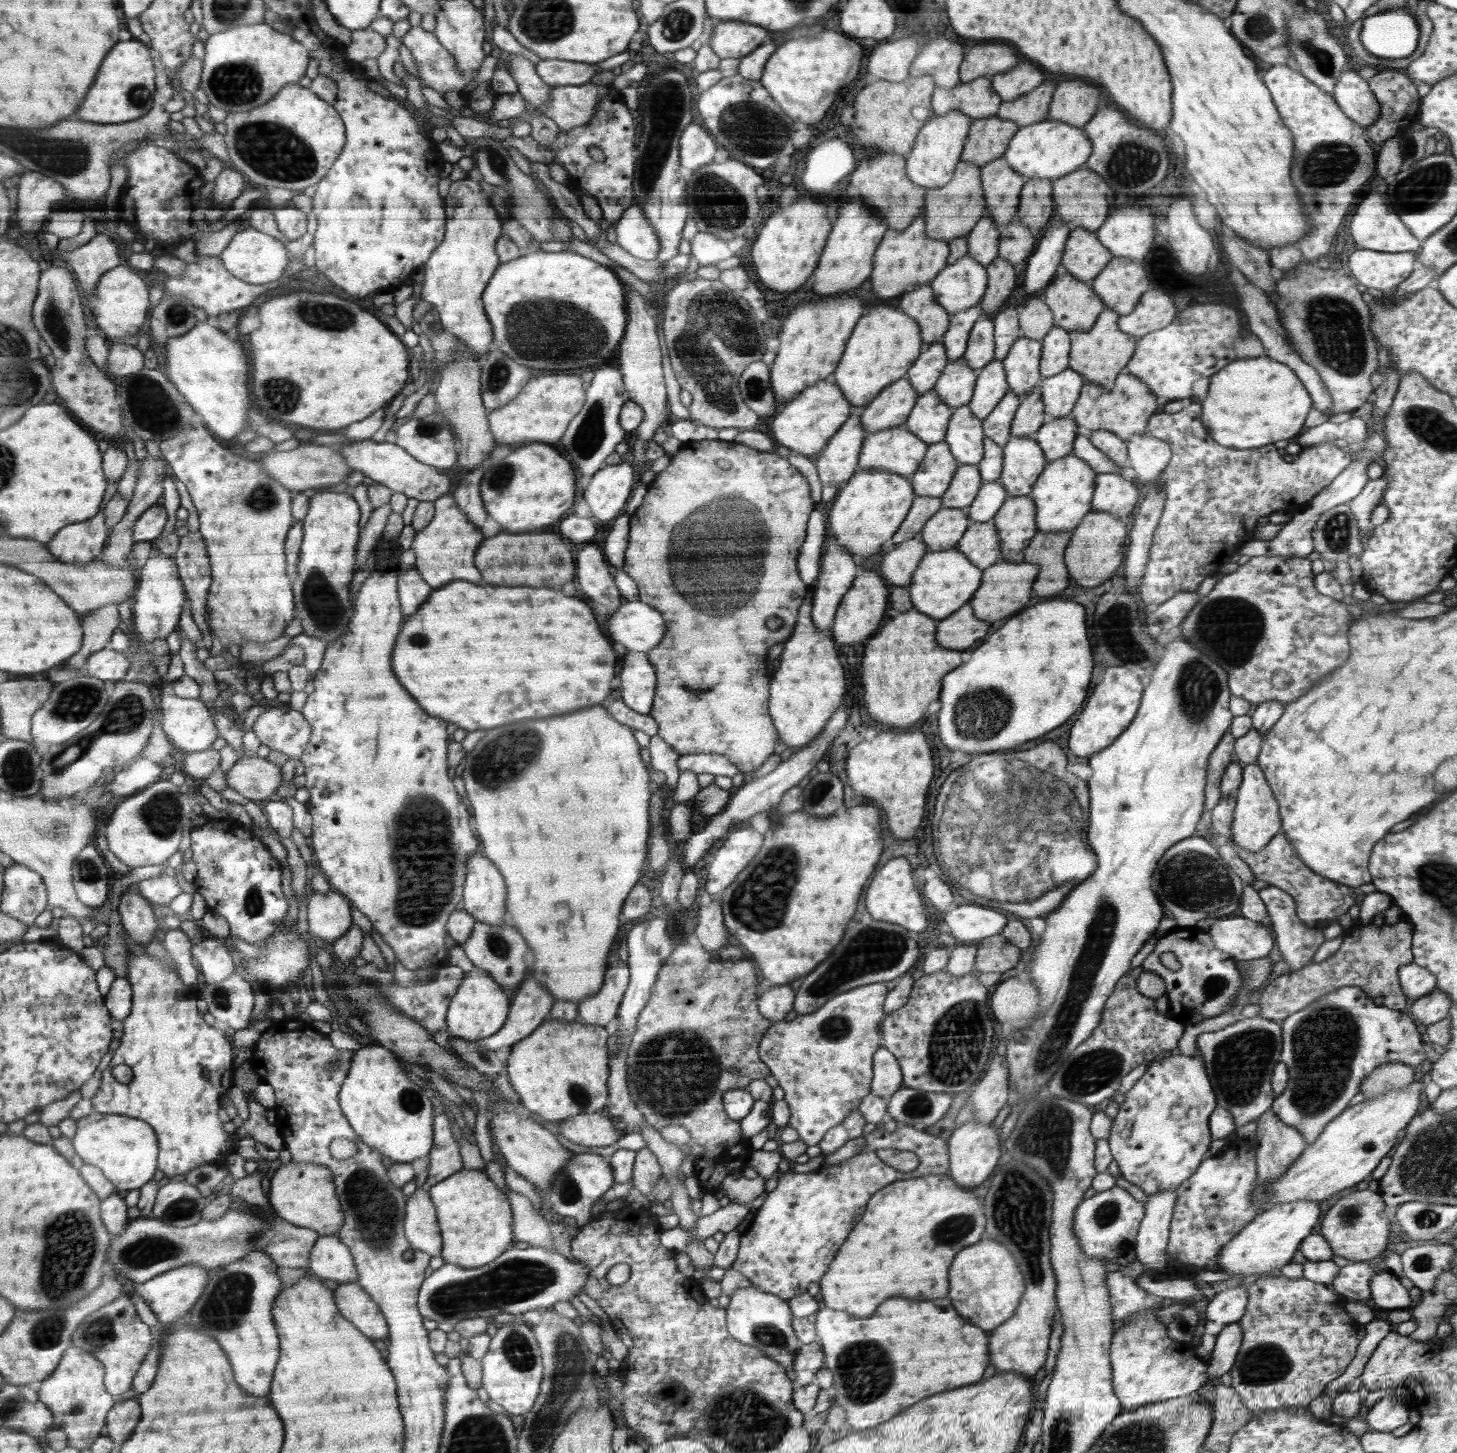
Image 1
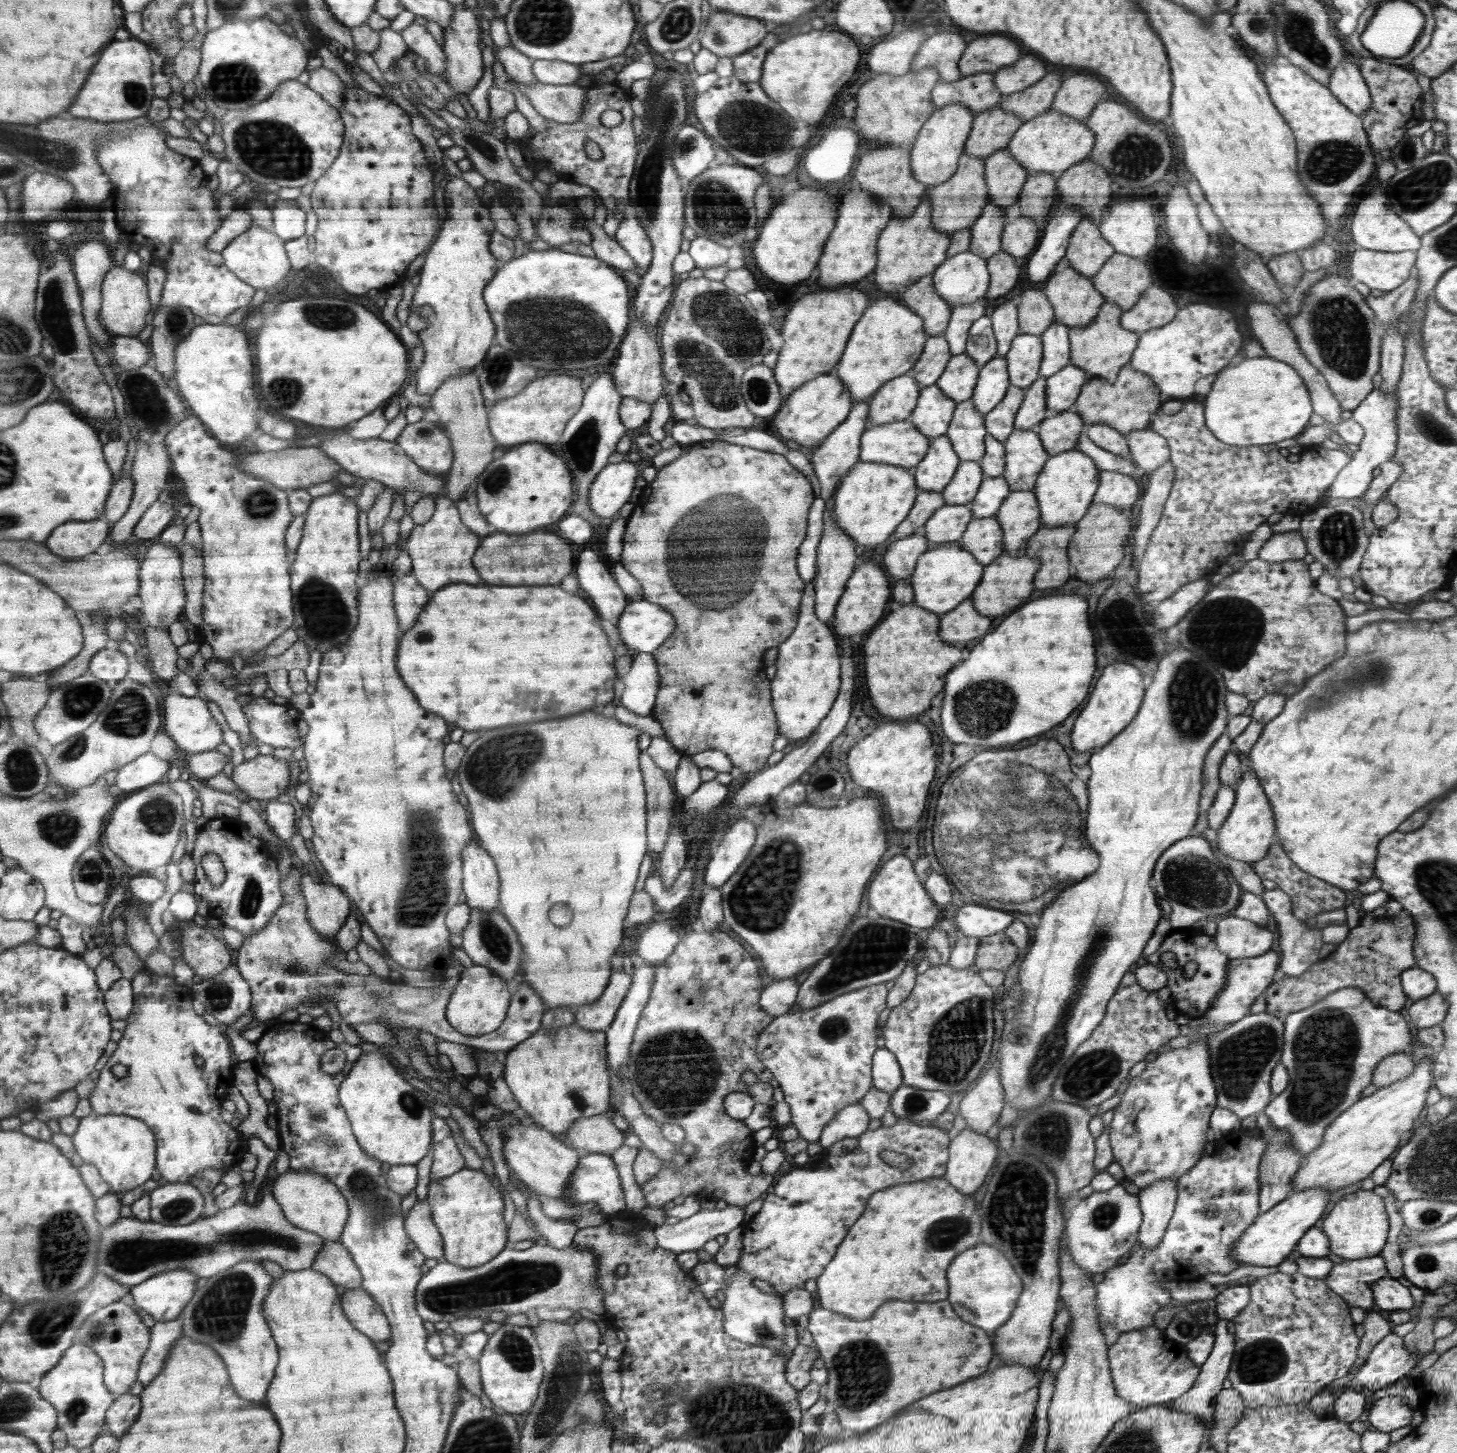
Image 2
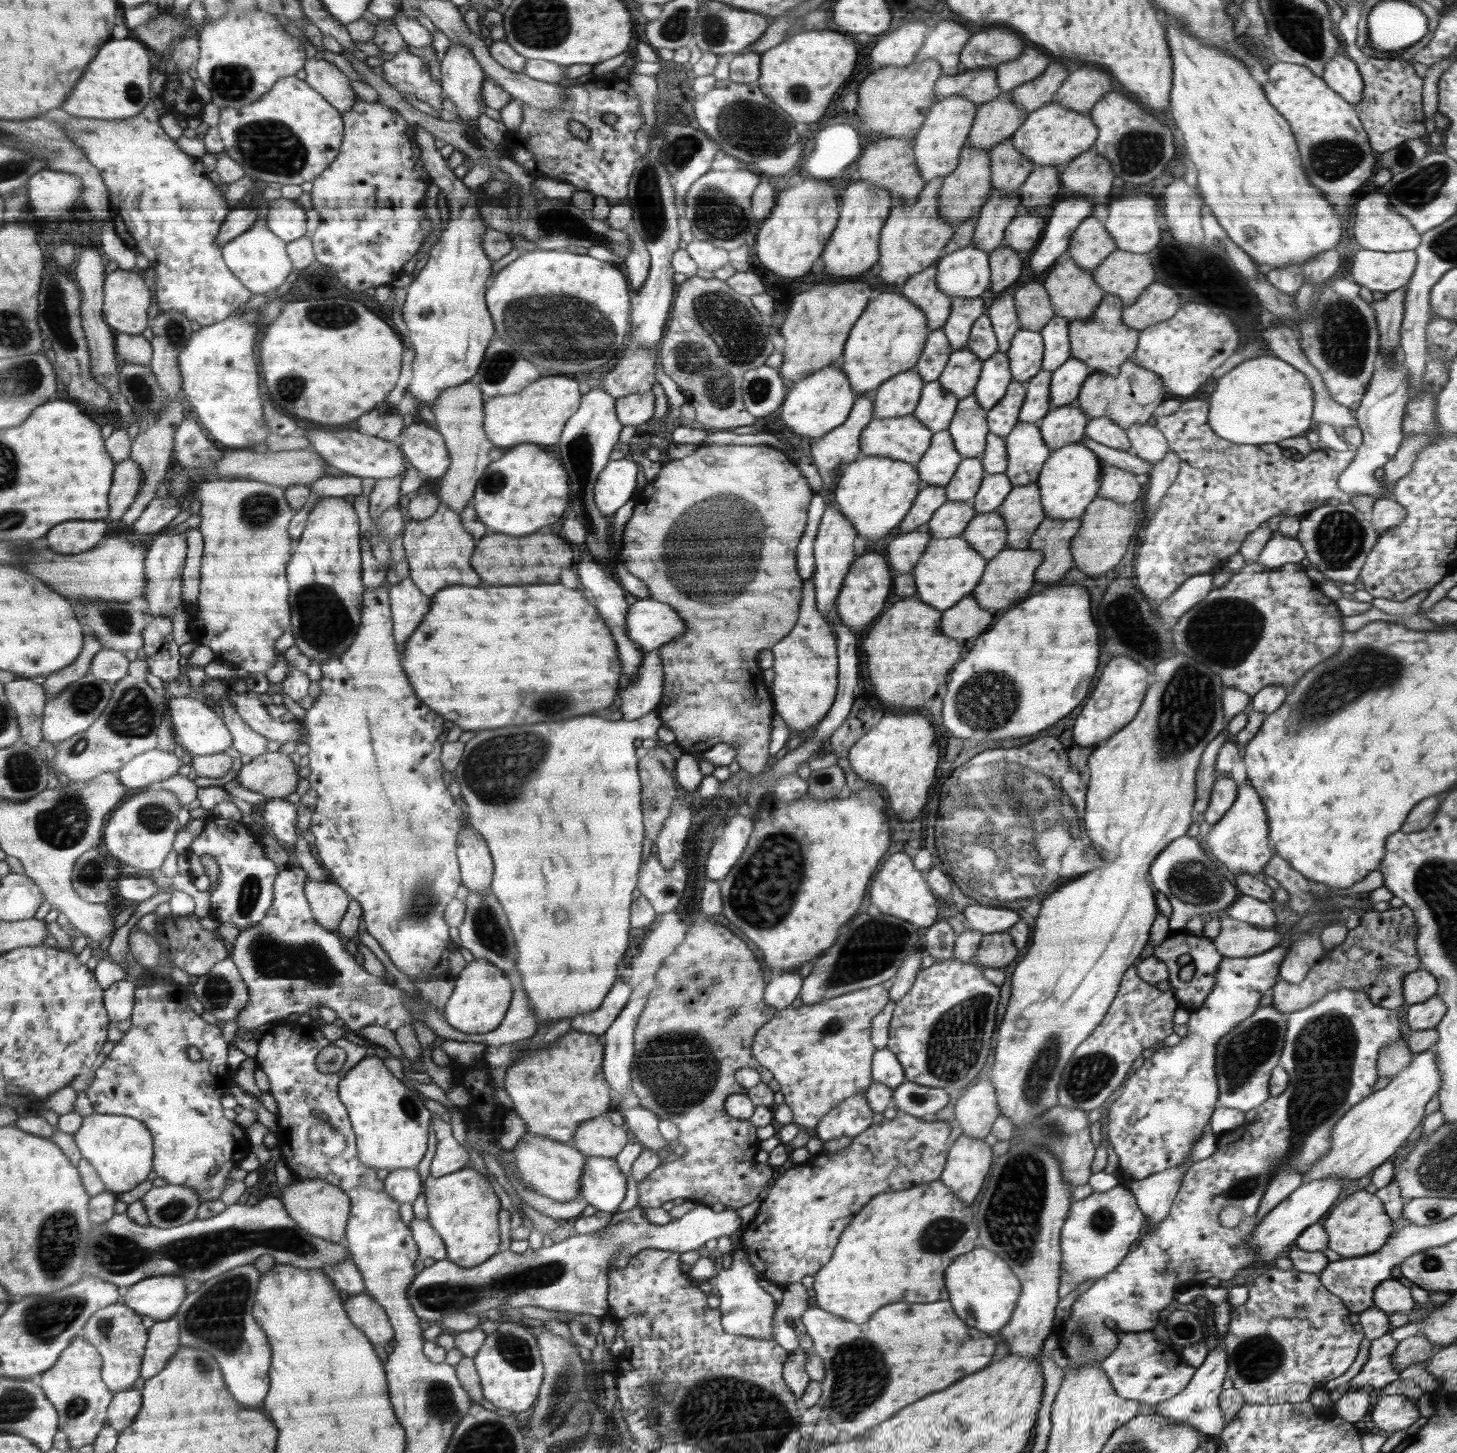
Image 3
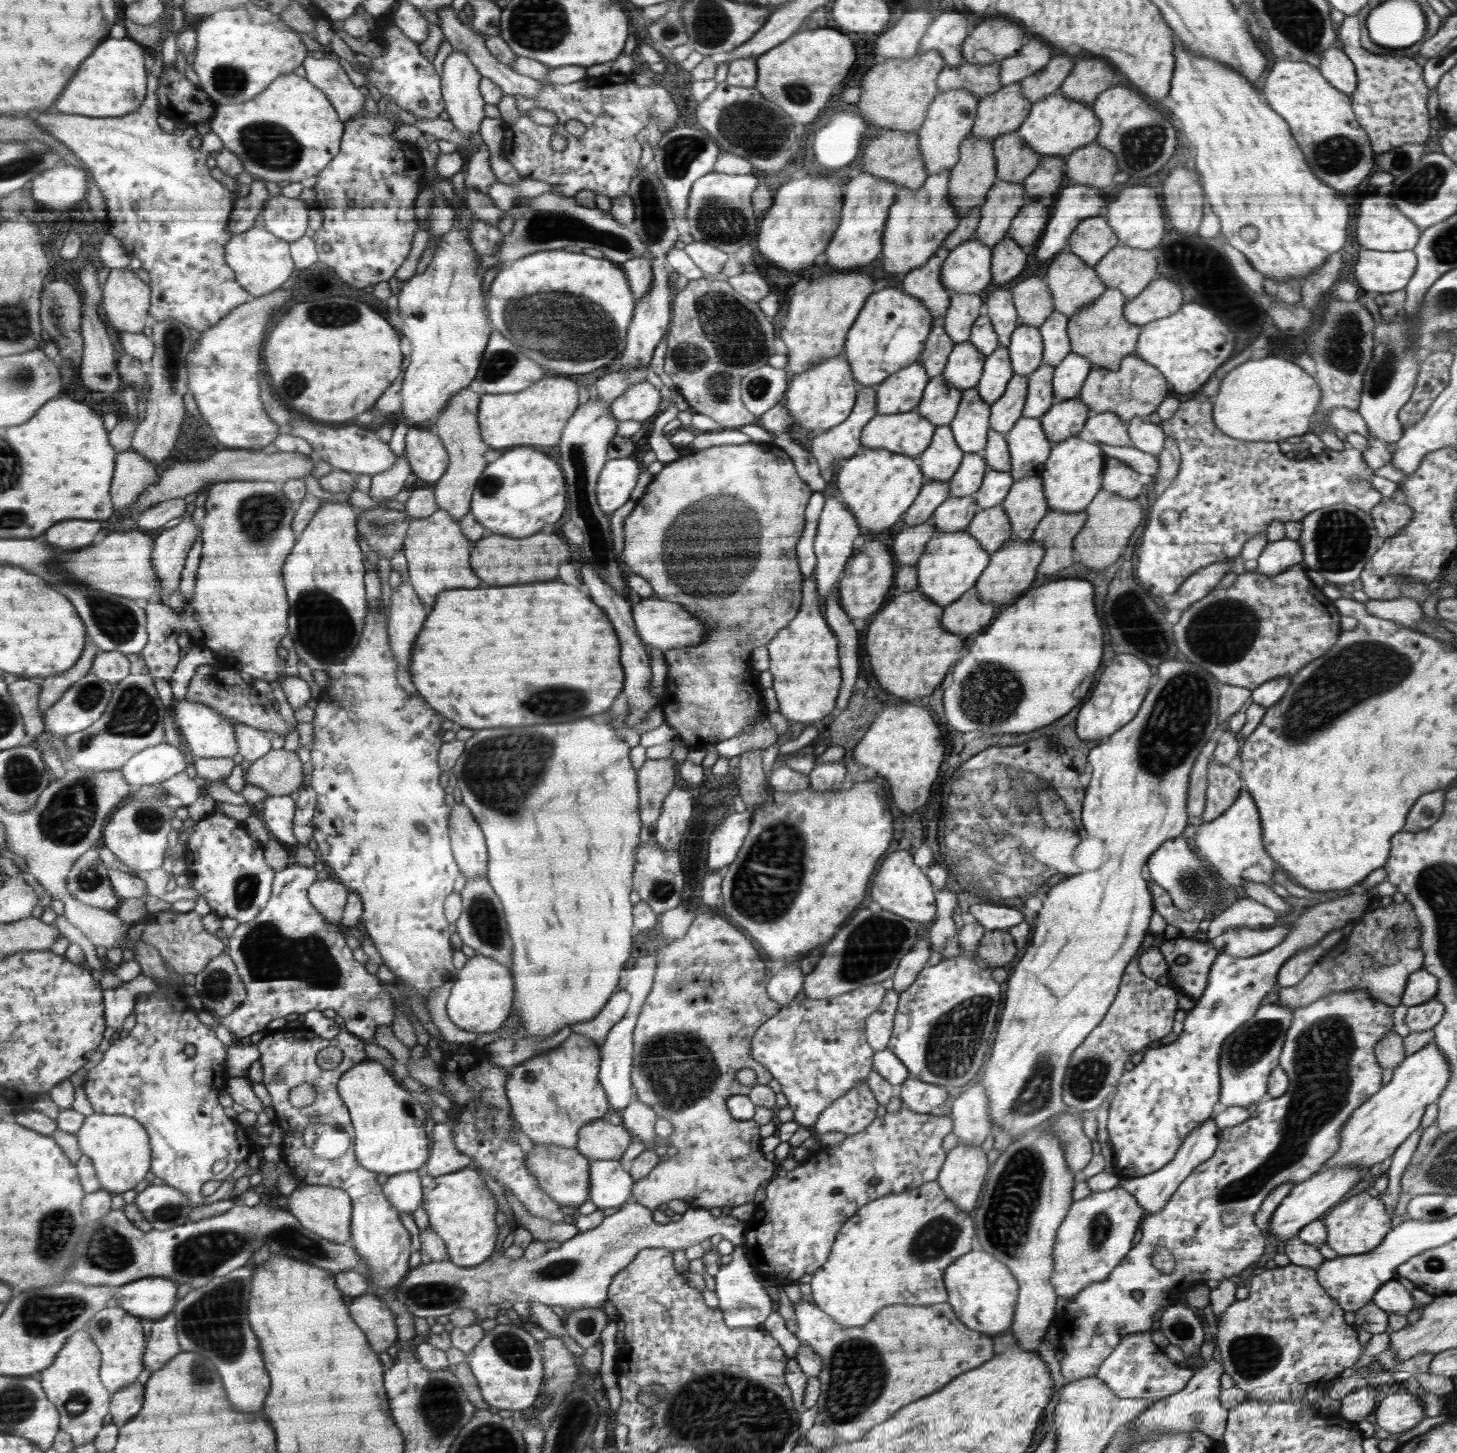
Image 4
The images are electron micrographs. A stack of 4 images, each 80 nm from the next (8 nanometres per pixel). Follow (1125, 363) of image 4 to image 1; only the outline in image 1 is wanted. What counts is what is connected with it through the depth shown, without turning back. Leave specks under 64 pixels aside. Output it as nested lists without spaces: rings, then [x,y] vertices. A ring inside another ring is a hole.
[[[1127,371],[1121,372],[1115,380],[1113,389],[1106,389],[1100,384],[1085,383],[1081,396],[1072,410],[1074,421],[1078,427],[1091,431],[1104,429],[1127,441],[1133,434],[1146,434],[1148,420],[1160,411],[1155,396],[1149,391],[1146,384]]]

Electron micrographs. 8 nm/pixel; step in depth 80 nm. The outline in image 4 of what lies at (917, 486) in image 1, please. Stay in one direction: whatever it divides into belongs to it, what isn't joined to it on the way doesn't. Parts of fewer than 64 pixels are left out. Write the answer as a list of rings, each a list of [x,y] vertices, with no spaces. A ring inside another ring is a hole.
[[[937,426],[929,447],[918,456],[927,481],[949,481],[960,466],[964,449],[957,444],[950,426]]]

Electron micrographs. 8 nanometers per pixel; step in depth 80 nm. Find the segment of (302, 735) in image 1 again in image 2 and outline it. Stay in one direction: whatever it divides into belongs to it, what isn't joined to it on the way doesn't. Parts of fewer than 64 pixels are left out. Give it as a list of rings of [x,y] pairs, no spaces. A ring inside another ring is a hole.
[[[250,693],[248,694],[253,701],[250,703],[246,703],[246,705],[242,706],[244,714],[246,714],[246,718],[249,722],[249,727],[251,730],[251,734],[257,738],[259,744],[270,744],[274,748],[298,748],[298,746],[303,746],[303,742],[307,732],[309,731],[308,723],[302,718],[301,712],[295,709],[291,704],[277,704],[272,700],[265,697],[252,697]]]

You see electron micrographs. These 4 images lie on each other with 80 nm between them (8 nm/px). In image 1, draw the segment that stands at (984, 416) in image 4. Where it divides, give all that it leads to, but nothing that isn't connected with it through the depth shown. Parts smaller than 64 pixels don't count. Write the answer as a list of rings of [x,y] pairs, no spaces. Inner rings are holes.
[[[968,404],[953,411],[945,443],[957,461],[964,464],[978,464],[984,458],[984,422],[973,415]]]

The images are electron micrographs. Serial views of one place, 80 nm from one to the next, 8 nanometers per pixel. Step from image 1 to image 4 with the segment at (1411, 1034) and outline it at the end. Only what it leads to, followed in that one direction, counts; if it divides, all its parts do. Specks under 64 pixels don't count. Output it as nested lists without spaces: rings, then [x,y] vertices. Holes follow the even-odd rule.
[[[1367,990],[1361,991],[1342,991],[1329,994],[1328,996],[1315,1000],[1312,1004],[1306,1005],[1302,1008],[1293,1009],[1293,1019],[1286,1033],[1286,1039],[1282,1048],[1282,1052],[1279,1056],[1279,1067],[1284,1069],[1284,1072],[1288,1075],[1289,1085],[1287,1091],[1275,1099],[1257,1104],[1258,1116],[1242,1122],[1236,1126],[1230,1126],[1223,1128],[1219,1133],[1219,1141],[1214,1151],[1214,1154],[1204,1163],[1199,1164],[1181,1183],[1176,1189],[1176,1192],[1170,1197],[1170,1200],[1163,1206],[1160,1212],[1146,1213],[1146,1217],[1141,1221],[1142,1238],[1140,1242],[1136,1244],[1130,1252],[1126,1254],[1126,1257],[1122,1259],[1122,1262],[1118,1264],[1117,1268],[1101,1283],[1094,1283],[1089,1287],[1086,1287],[1075,1295],[1071,1302],[1065,1309],[1062,1318],[1062,1337],[1061,1337],[1061,1348],[1064,1356],[1061,1358],[1061,1372],[1062,1378],[1066,1383],[1073,1383],[1074,1380],[1085,1379],[1090,1376],[1097,1375],[1100,1370],[1100,1366],[1107,1356],[1116,1345],[1122,1340],[1123,1336],[1151,1331],[1151,1326],[1154,1324],[1153,1316],[1160,1310],[1160,1308],[1167,1308],[1175,1302],[1175,1300],[1183,1295],[1189,1289],[1193,1289],[1196,1285],[1205,1283],[1208,1280],[1216,1280],[1219,1283],[1222,1281],[1230,1280],[1236,1275],[1240,1275],[1247,1267],[1253,1262],[1257,1262],[1265,1252],[1266,1239],[1262,1231],[1258,1227],[1254,1226],[1253,1216],[1255,1212],[1260,1210],[1262,1201],[1282,1183],[1289,1183],[1290,1181],[1295,1184],[1301,1183],[1308,1179],[1313,1173],[1318,1172],[1321,1166],[1338,1150],[1341,1141],[1341,1128],[1345,1122],[1349,1119],[1349,1116],[1360,1106],[1365,1103],[1375,1092],[1378,1092],[1382,1088],[1382,1070],[1383,1068],[1376,1062],[1377,1058],[1375,1055],[1376,1044],[1382,1041],[1382,1037],[1386,1037],[1386,1033],[1389,1030],[1393,1030],[1394,1022],[1392,1021],[1392,1014],[1394,1014],[1394,1007],[1384,1004],[1380,1000],[1374,999]],[[1222,1212],[1236,1212],[1239,1214],[1238,1221],[1234,1225],[1224,1225],[1222,1223]],[[1166,1248],[1170,1255],[1174,1256],[1175,1268],[1173,1272],[1168,1275],[1161,1274],[1157,1269],[1153,1269],[1153,1264],[1150,1262],[1150,1255],[1152,1255],[1152,1249]]]

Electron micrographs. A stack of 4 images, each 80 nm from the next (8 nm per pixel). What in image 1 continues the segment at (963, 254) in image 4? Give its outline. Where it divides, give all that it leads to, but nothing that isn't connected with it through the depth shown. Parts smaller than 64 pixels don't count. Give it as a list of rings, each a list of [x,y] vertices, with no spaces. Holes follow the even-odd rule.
[[[963,256],[954,264],[949,264],[930,283],[931,288],[938,297],[938,305],[946,309],[951,316],[968,308],[976,307],[980,298],[986,292],[986,268],[974,260],[972,256]]]

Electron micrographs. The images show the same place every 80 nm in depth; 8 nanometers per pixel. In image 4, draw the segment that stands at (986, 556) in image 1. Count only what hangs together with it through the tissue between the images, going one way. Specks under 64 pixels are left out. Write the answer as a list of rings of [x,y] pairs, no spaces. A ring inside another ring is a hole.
[[[998,504],[977,512],[966,530],[972,533],[980,541],[981,547],[992,556],[1012,538],[1012,521],[1002,505]]]

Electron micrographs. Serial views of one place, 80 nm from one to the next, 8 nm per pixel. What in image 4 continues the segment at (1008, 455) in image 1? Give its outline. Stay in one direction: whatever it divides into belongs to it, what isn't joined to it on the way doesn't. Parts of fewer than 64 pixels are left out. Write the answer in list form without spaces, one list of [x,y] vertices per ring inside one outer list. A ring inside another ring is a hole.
[[[1023,416],[1005,437],[1011,456],[1009,472],[1015,480],[1039,476],[1054,445],[1045,433],[1041,418]]]

